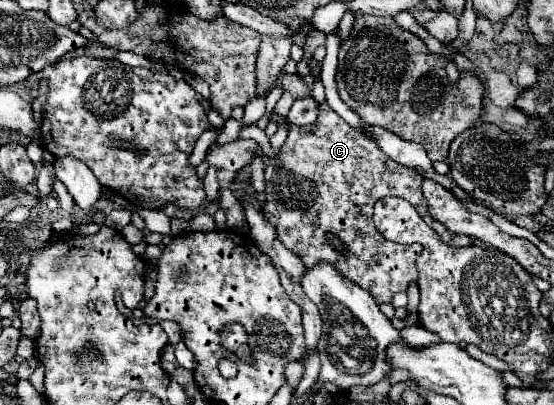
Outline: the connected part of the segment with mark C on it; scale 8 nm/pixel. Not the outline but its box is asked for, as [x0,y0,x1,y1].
[262,103,476,305]

